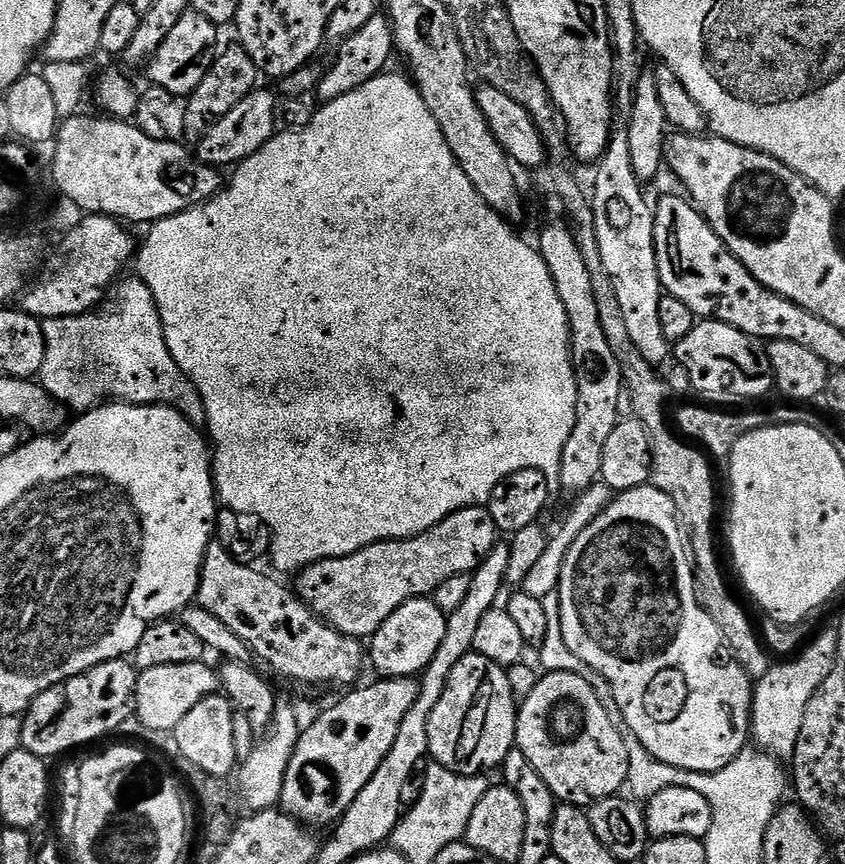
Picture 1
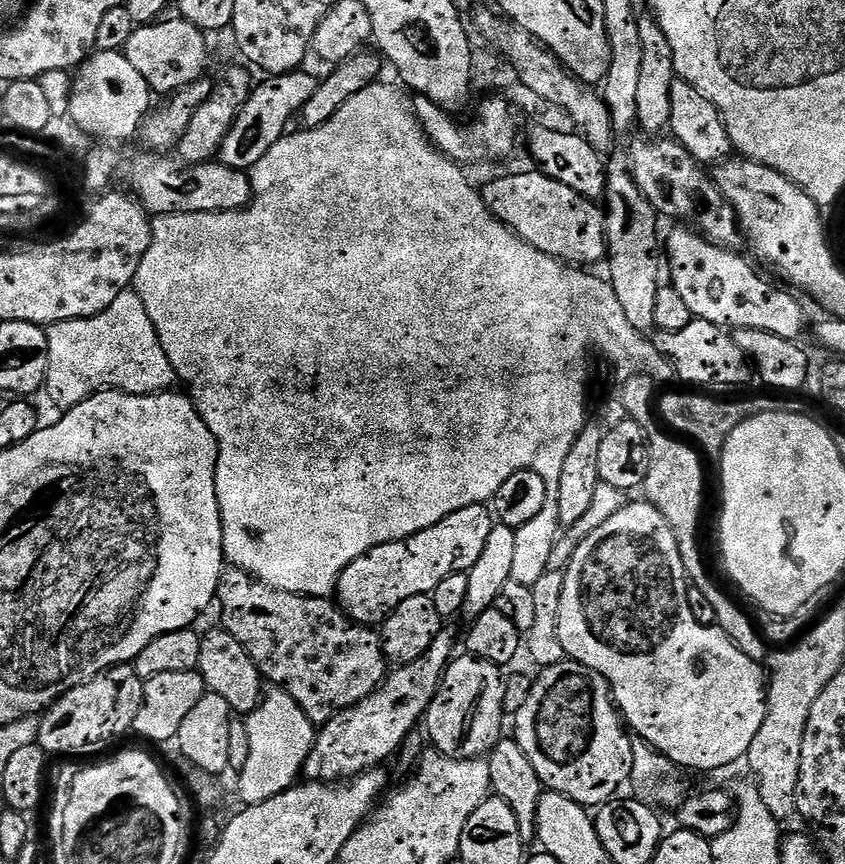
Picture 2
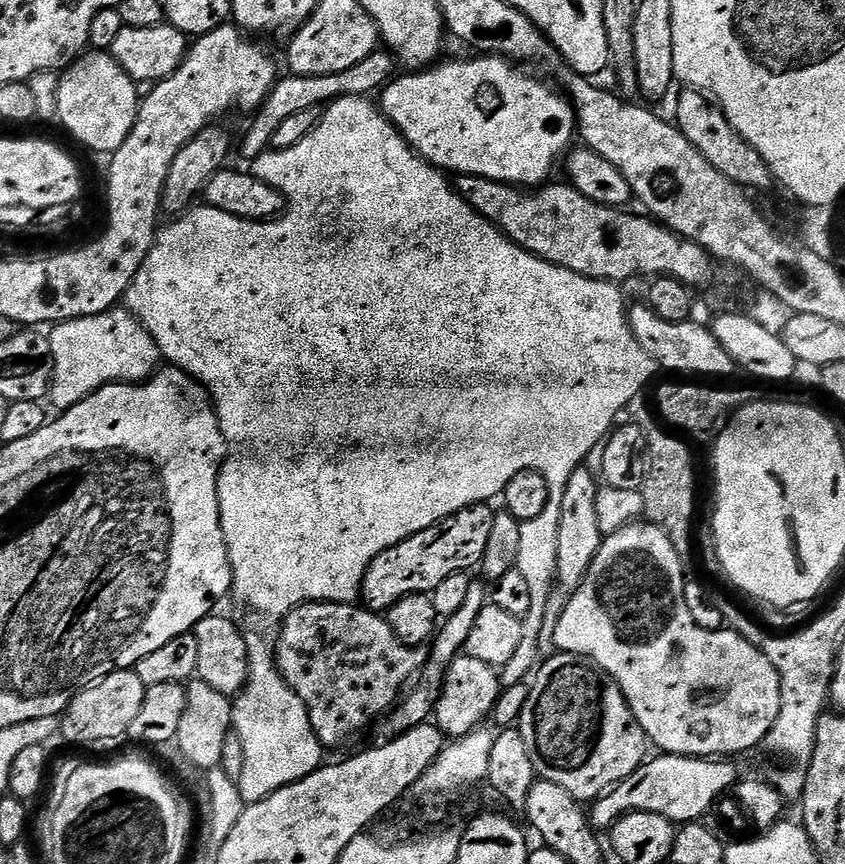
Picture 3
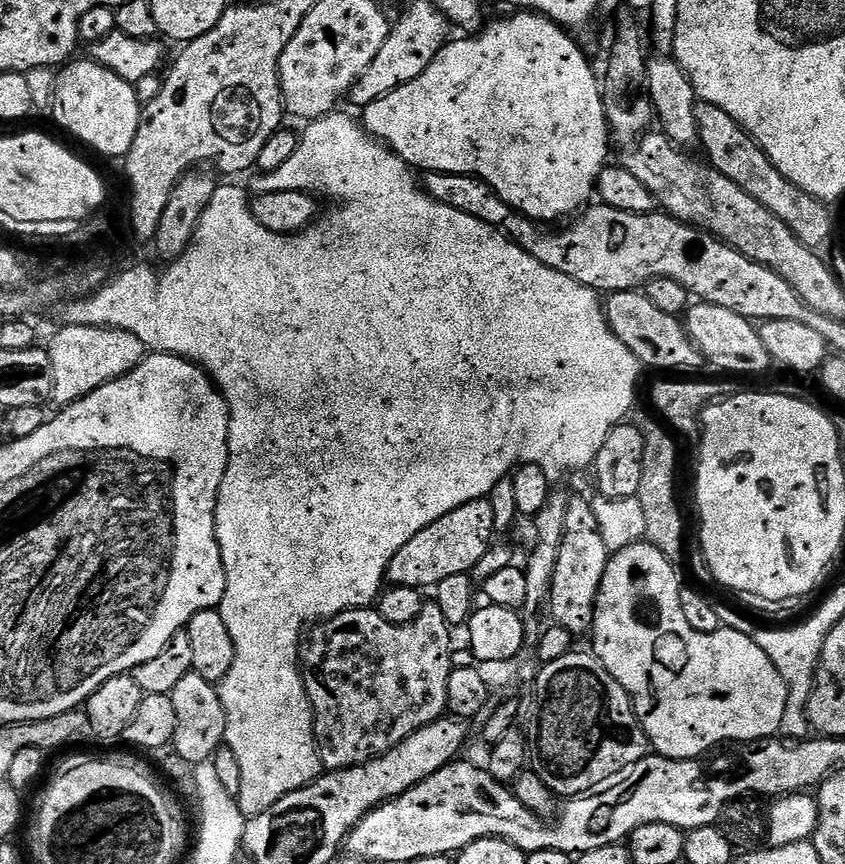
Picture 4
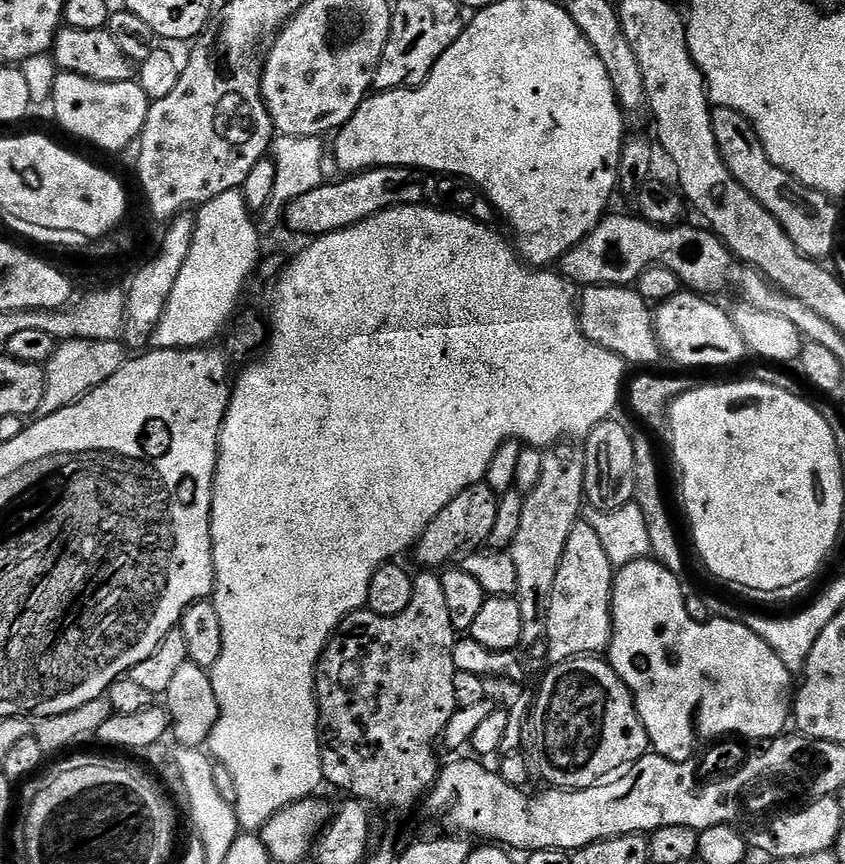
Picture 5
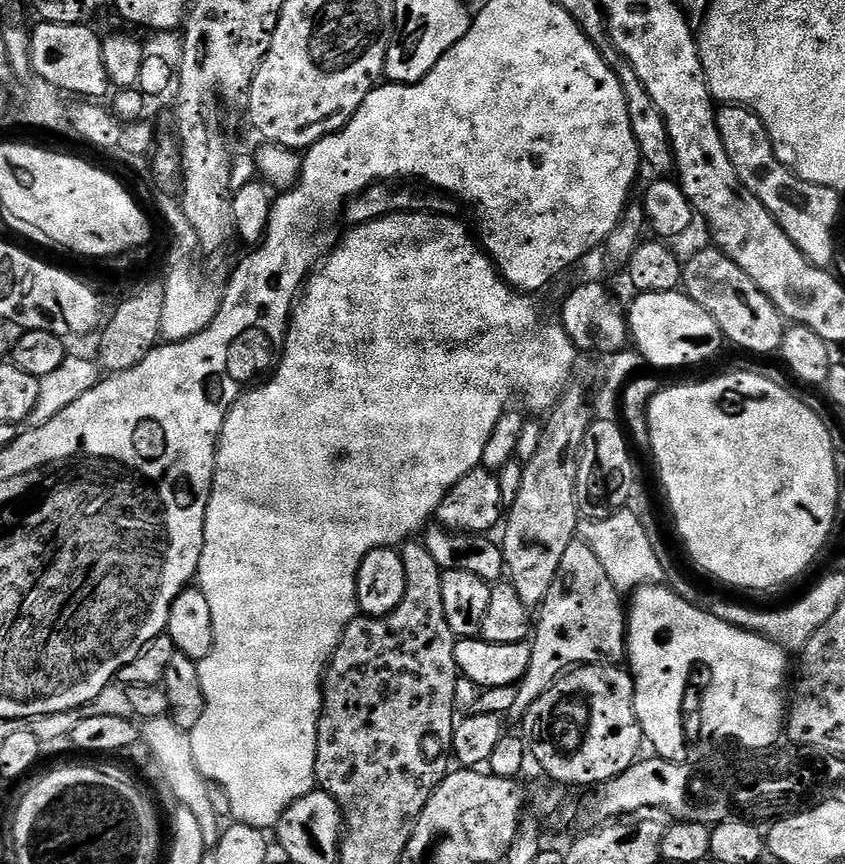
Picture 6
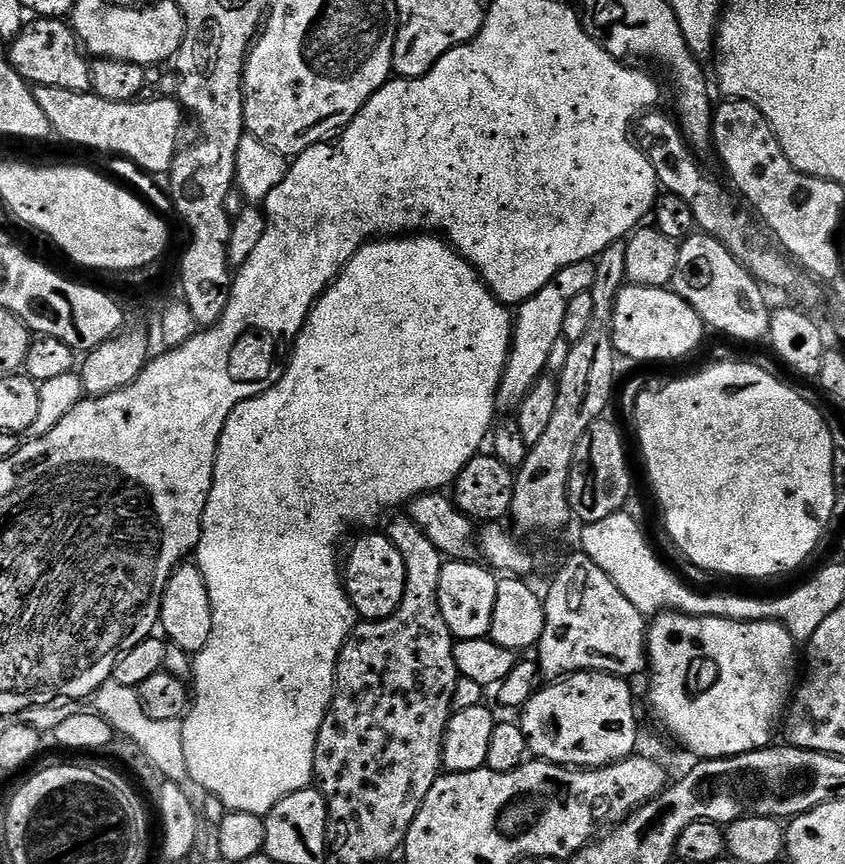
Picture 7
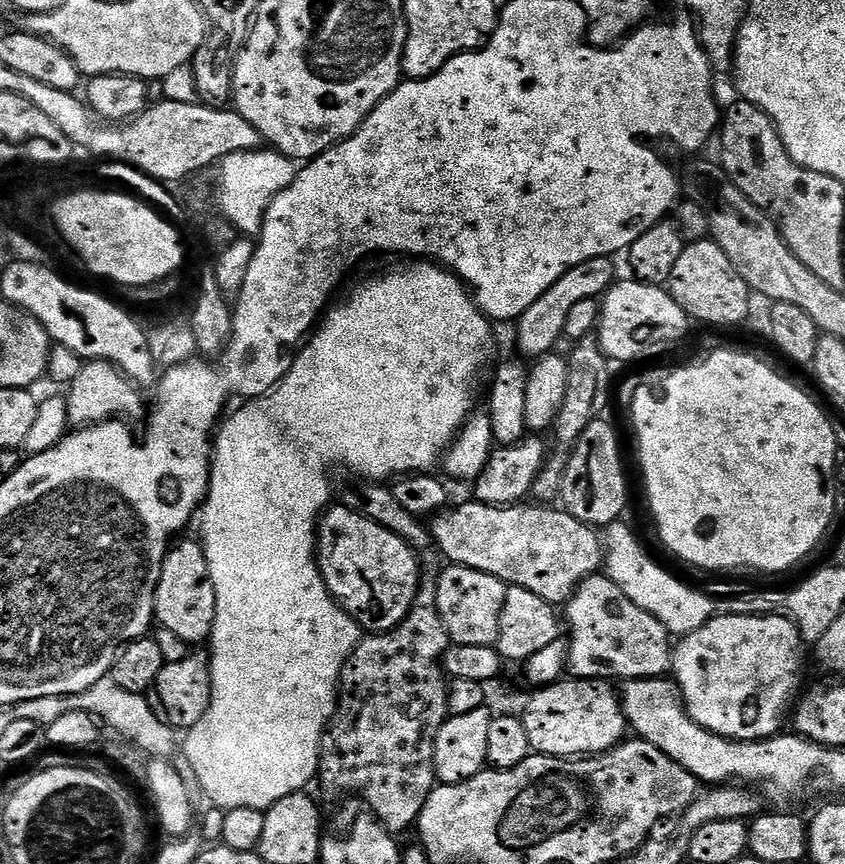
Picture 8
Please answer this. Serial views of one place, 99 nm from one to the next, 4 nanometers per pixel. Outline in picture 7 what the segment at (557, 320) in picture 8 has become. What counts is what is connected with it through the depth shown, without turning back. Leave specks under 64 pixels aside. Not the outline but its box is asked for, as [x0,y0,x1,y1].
[496,260,596,414]

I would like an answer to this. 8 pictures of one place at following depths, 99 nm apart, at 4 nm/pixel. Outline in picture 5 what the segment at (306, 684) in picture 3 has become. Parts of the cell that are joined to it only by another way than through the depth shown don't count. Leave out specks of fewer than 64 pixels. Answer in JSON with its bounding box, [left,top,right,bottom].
[316,570,458,820]

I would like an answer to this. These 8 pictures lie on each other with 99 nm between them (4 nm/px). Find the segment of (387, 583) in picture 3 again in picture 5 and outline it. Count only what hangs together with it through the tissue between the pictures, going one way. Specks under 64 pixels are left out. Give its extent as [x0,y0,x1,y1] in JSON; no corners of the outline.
[414,482,500,570]

